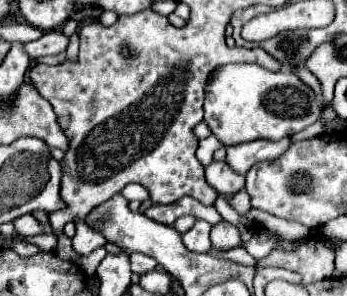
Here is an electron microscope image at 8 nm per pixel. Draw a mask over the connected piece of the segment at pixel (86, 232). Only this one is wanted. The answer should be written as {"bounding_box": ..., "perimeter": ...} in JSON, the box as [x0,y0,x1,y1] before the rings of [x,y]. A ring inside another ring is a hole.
{"bounding_box":[72,220,108,256],"perimeter":[[[82,220],[76,222],[76,236],[74,236],[72,246],[74,246],[74,250],[76,250],[80,256],[86,256],[86,254],[90,254],[90,252],[96,250],[96,248],[106,246],[106,242],[108,242],[108,240],[106,240],[100,232],[90,230]]]}

